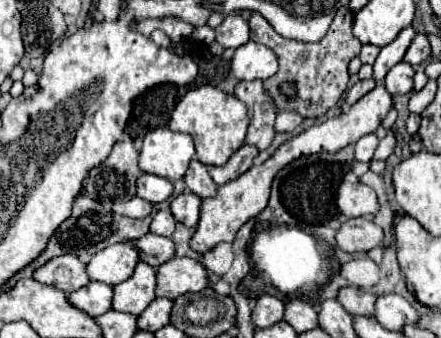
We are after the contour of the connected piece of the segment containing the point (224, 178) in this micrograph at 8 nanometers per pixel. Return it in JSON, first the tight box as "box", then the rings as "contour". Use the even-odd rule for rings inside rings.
{"box":[209,144,259,186],"contour":[[[243,144],[231,158],[227,164],[223,166],[211,166],[209,168],[209,174],[211,178],[221,186],[221,184],[227,184],[235,178],[239,178],[243,172],[247,172],[251,166],[253,166],[253,160],[255,156],[259,154],[259,150],[255,146],[249,146],[249,144]]]}

